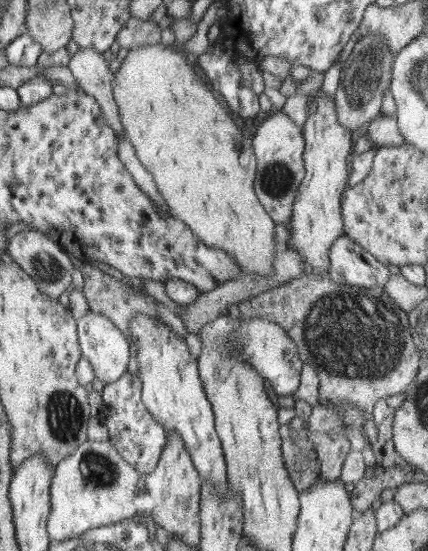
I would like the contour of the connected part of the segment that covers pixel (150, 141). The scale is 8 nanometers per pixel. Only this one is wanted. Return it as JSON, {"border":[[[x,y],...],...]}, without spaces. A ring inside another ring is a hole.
{"border":[[[175,42],[173,46],[152,46],[134,48],[130,50],[124,60],[121,60],[121,66],[119,70],[114,74],[114,97],[119,109],[121,117],[121,124],[125,132],[125,136],[132,143],[132,147],[135,149],[136,157],[139,162],[146,168],[147,172],[150,172],[152,178],[154,178],[154,184],[156,184],[156,190],[158,194],[164,198],[164,202],[168,204],[170,208],[170,214],[172,217],[177,218],[189,226],[192,232],[209,245],[209,248],[222,248],[234,256],[240,264],[240,270],[243,274],[258,274],[259,276],[272,277],[274,274],[274,258],[276,254],[276,224],[270,218],[270,215],[264,210],[262,203],[258,200],[256,193],[254,192],[254,180],[257,172],[257,159],[253,152],[253,142],[250,142],[248,138],[243,135],[243,129],[236,126],[232,114],[216,100],[214,96],[214,90],[204,86],[204,80],[200,74],[196,74],[196,67],[198,67],[192,56],[188,52],[176,50],[178,47]]]}

